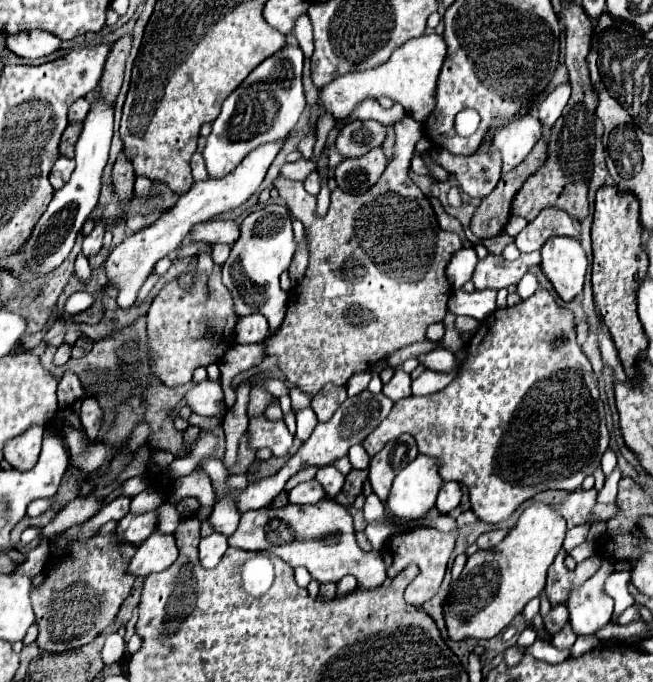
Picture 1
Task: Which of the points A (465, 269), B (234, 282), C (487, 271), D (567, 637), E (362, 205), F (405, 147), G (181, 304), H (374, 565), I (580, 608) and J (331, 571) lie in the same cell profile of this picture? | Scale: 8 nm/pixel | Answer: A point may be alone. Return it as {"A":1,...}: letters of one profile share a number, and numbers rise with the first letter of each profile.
{"A":1,"B":2,"C":3,"D":4,"E":5,"F":5,"G":6,"H":7,"I":8,"J":7}

